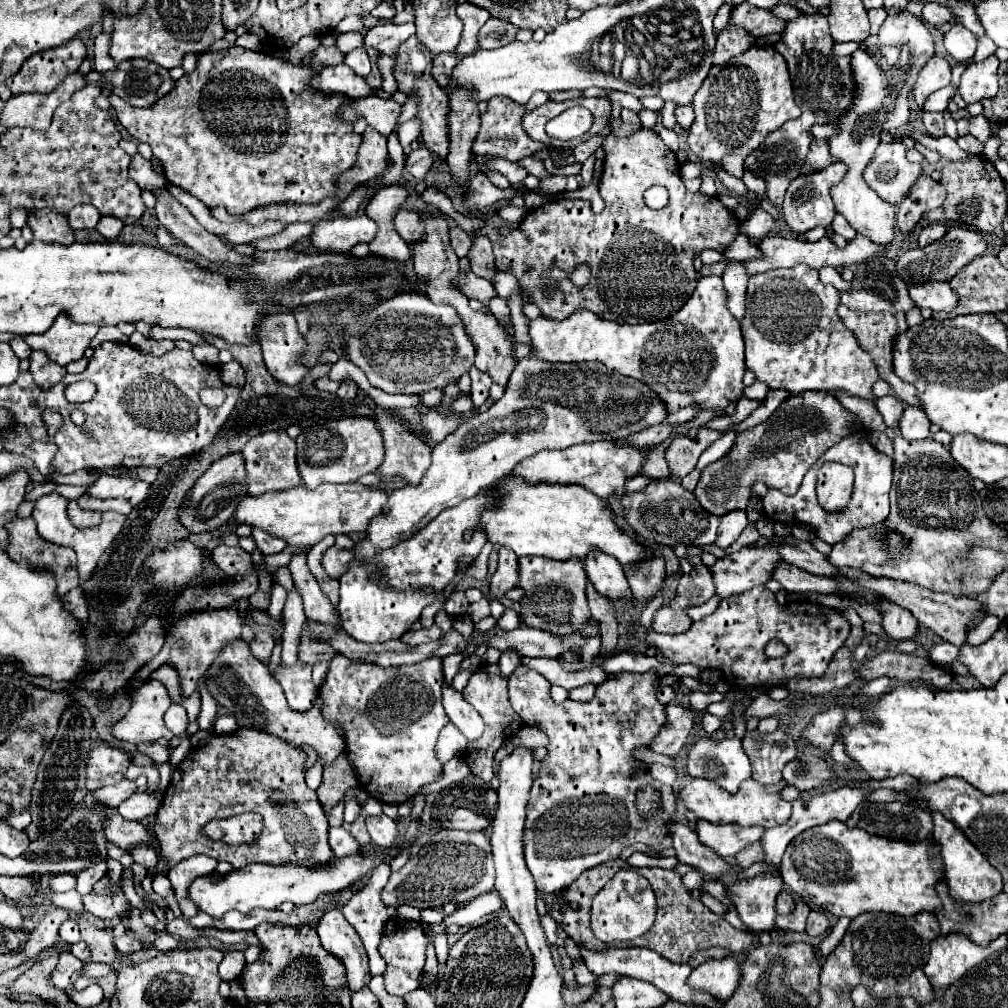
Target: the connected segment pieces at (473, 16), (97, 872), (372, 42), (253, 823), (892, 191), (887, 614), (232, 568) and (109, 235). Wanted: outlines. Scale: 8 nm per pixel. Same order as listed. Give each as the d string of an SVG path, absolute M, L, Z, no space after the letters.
M464 2L458 6L458 18L464 22L462 40L458 44L458 54L466 54L466 52L474 50L476 40L478 40L478 32L486 24L486 20L490 18L490 12L484 8L478 8L470 2Z
M98 862L98 864L92 864L90 868L82 870L76 878L78 878L78 884L76 884L76 890L84 896L84 894L90 894L92 892L92 886L106 874L106 862Z
M414 22L408 24L382 24L382 32L380 32L380 24L370 28L370 32L366 34L366 48L378 48L382 54L392 56L394 52L398 52L400 44L406 42L412 34L416 32Z
M246 812L234 818L226 818L226 820L210 820L202 828L202 834L210 840L238 846L238 844L254 844L262 828L264 828L262 816L254 812Z
M892 142L880 144L864 168L866 184L890 204L898 204L910 192L912 184L918 180L922 168L906 160L906 146Z
M876 604L874 606L882 614L882 628L892 640L912 640L918 632L918 620L914 620L912 612L896 604Z
M216 546L212 550L214 556L214 564L228 576L234 574L250 574L252 572L252 558L250 552L242 550L240 546L230 548L230 546Z
M102 216L100 222L98 222L98 226L96 226L96 230L98 230L106 240L116 240L118 234L120 234L120 230L122 230L122 226L124 226L124 224L122 224L118 218L114 218L114 216Z

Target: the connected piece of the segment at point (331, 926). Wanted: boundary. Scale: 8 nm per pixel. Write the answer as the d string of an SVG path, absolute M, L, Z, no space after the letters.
M328 910L322 916L316 932L320 936L322 948L344 964L348 988L352 992L358 992L362 986L368 986L372 978L368 970L368 954L356 930L346 922L342 910Z

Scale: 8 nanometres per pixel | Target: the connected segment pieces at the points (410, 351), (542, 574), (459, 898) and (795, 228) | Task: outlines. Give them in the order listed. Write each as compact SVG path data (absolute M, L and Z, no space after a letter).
M400 292L394 298L382 300L372 310L344 308L338 312L336 326L342 328L346 358L364 370L372 386L388 394L422 394L428 390L442 390L448 384L458 382L462 374L468 374L474 364L474 346L466 336L460 316L448 304L436 306L426 294L420 292Z
M526 556L518 560L520 580L516 588L524 590L524 598L520 600L520 618L528 628L546 630L558 636L580 634L578 628L592 618L588 600L586 600L586 570L580 560L546 560L538 556Z
M446 832L434 834L420 852L410 858L400 870L390 874L388 884L382 890L382 900L386 906L398 908L400 904L410 904L420 910L432 908L440 910L444 904L462 906L480 894L494 888L494 862L492 844L482 832Z
M836 162L836 164L830 164L828 168L824 168L820 172L814 172L814 174L808 174L808 176L798 176L788 186L784 206L782 206L782 216L784 216L784 220L786 220L786 224L790 226L792 232L804 234L804 232L808 232L816 226L824 226L824 228L830 226L832 218L836 216L836 208L834 208L834 202L830 198L830 188L834 184L838 184L838 180L842 180L844 174L846 174L846 164Z

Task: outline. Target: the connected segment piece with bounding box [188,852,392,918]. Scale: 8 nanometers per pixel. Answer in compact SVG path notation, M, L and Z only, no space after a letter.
M374 852L374 854L364 854L364 856L348 856L348 858L336 858L330 866L324 866L324 868L302 868L302 866L292 866L292 864L284 864L284 866L268 866L268 864L250 864L250 868L242 868L233 870L225 877L218 880L218 882L212 882L210 880L210 876L200 876L200 878L196 878L192 884L190 884L190 890L188 890L188 896L198 904L198 908L202 910L202 912L208 912L212 918L222 918L228 910L238 910L238 912L242 912L242 914L248 914L252 908L278 908L284 900L292 900L294 904L308 904L308 902L312 902L316 896L320 896L320 894L324 894L324 892L340 892L340 890L346 890L346 888L350 888L352 884L356 884L368 870L372 870L372 868L376 868L378 864L382 864L382 862L386 862L386 858L392 858L392 856L386 856L384 852Z

